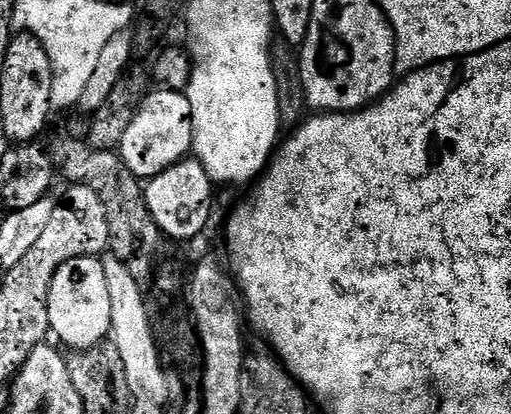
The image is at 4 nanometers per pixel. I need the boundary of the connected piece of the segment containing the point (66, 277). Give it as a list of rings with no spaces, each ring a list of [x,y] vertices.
[[[98,257],[68,259],[56,271],[48,295],[48,319],[53,336],[74,351],[91,349],[111,336],[112,306],[108,297],[104,267]]]

